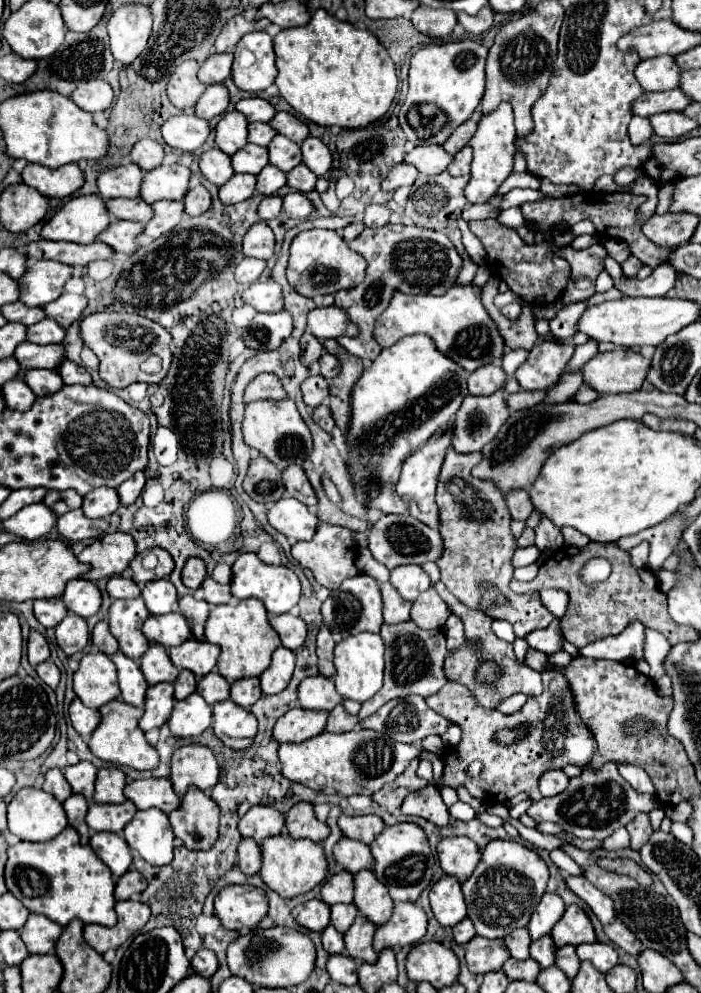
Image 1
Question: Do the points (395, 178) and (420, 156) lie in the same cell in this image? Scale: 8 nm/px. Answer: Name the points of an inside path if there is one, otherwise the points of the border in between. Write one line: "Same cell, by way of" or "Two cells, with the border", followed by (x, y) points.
Two cells, with the border (403, 162), (415, 166), (415, 169), (417, 169), (417, 171), (420, 174)

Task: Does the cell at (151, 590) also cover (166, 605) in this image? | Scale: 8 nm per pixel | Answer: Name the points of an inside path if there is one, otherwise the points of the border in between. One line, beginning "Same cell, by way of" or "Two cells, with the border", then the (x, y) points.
Same cell, by way of (160, 595)

